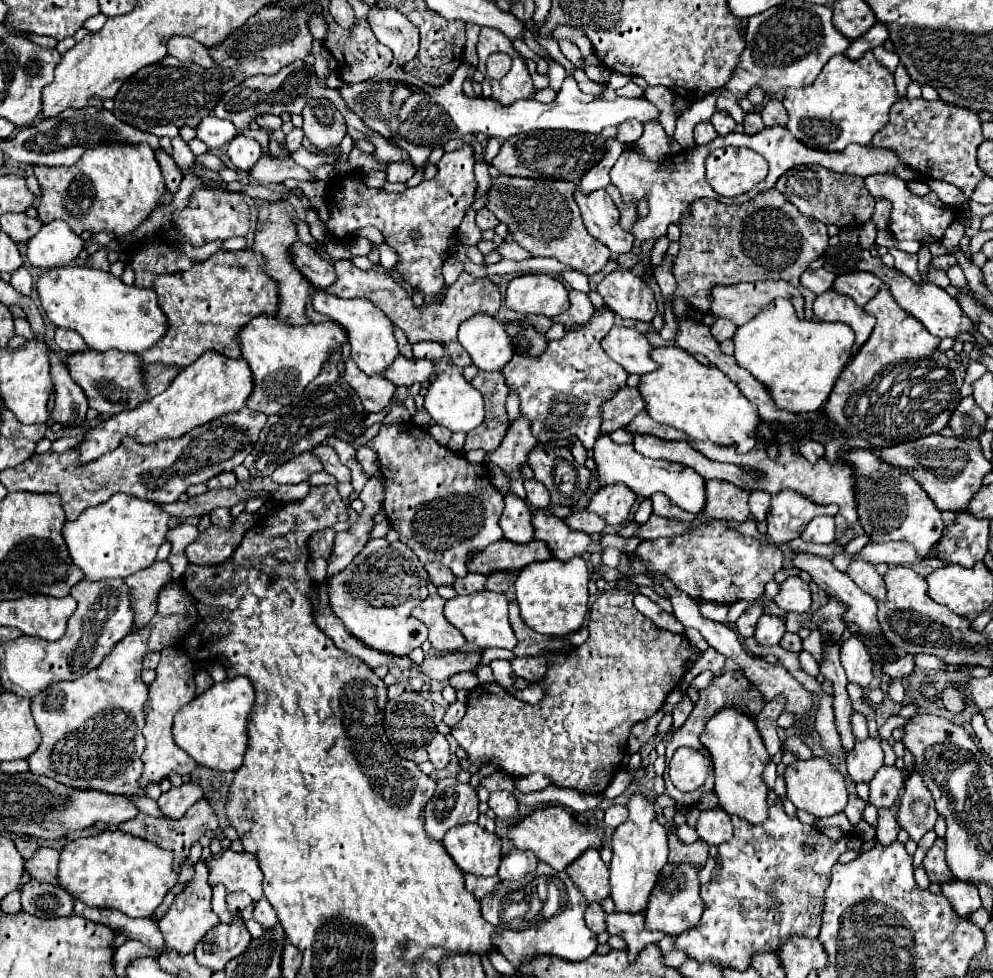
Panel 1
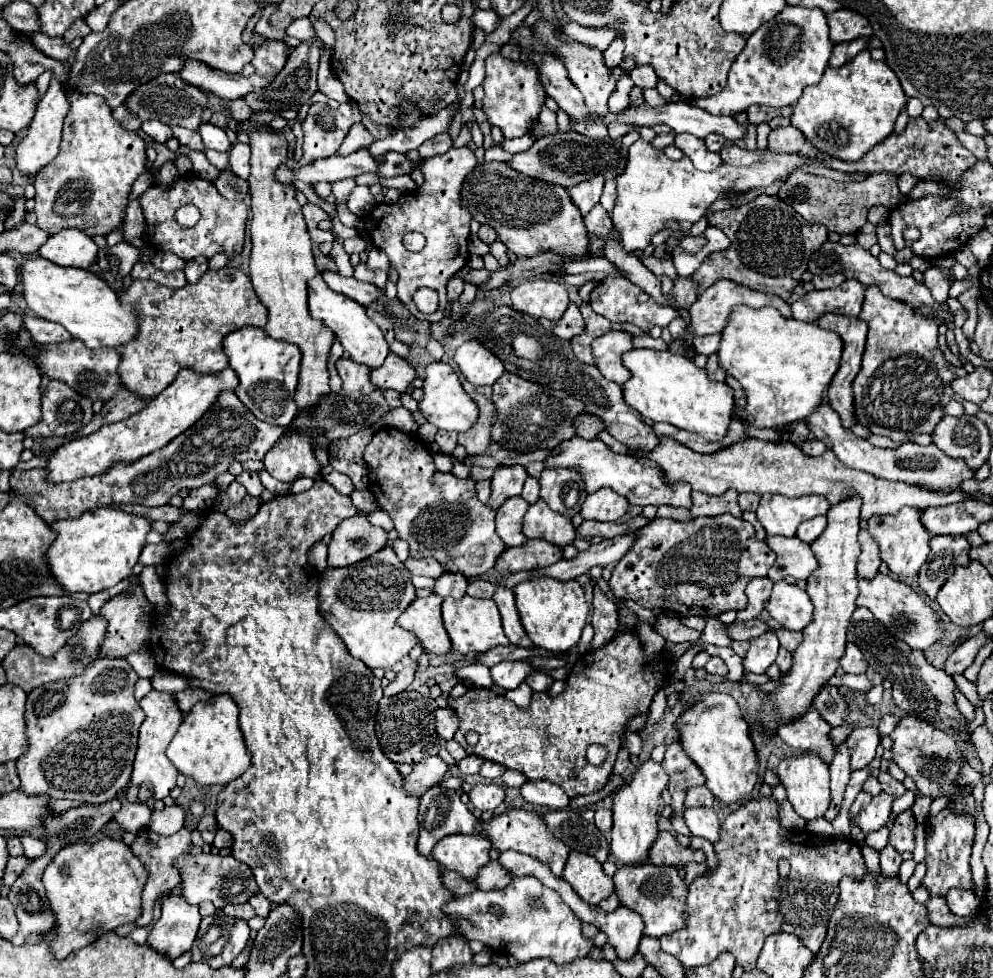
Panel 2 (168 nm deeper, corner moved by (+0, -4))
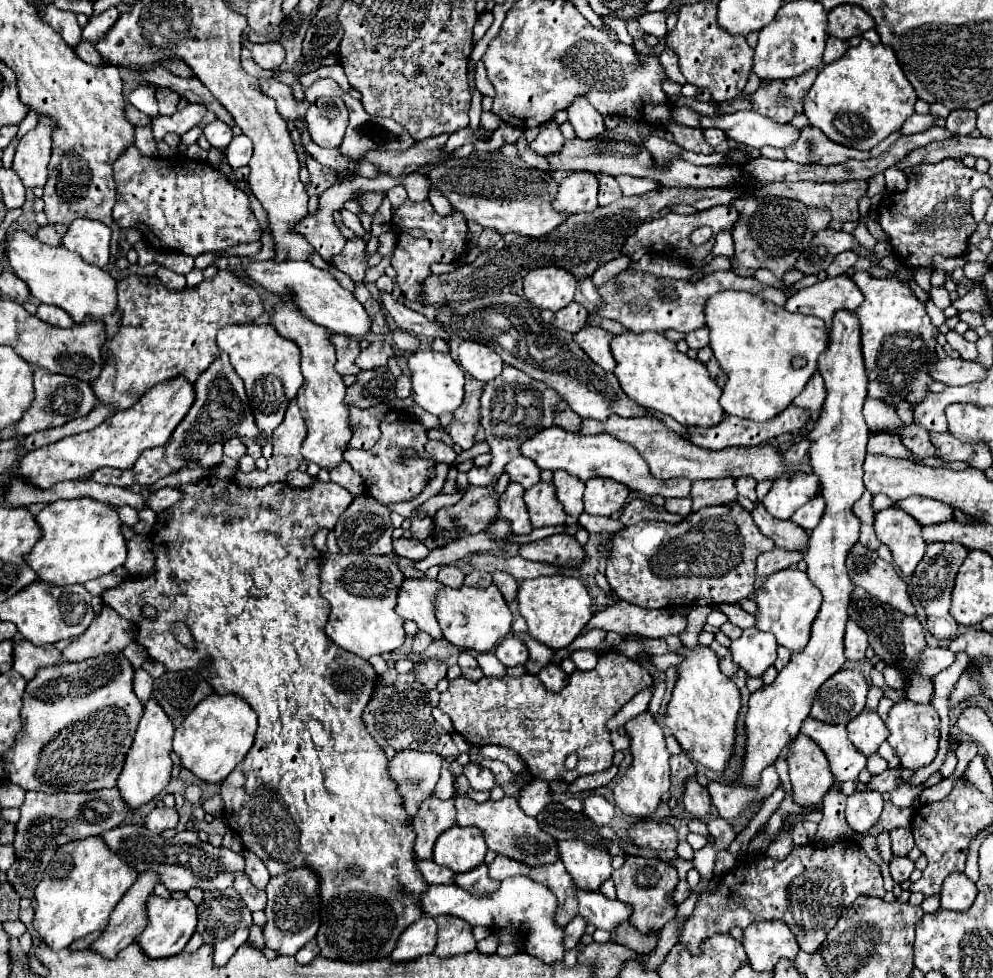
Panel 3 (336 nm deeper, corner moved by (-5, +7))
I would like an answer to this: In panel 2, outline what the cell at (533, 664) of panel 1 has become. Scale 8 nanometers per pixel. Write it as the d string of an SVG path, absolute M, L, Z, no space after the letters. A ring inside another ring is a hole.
M532 671L532 673L524 679L524 683L528 683L534 691L548 691L548 689L552 687L554 679L552 679L548 673L544 673L544 671Z

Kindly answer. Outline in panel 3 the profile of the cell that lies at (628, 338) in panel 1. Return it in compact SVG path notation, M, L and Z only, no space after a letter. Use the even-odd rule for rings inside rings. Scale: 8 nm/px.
M593 326L593 328L583 328L577 334L573 334L573 342L577 342L581 346L581 350L603 370L613 372L615 368L615 360L613 354L609 352L609 340L613 338L613 334Z

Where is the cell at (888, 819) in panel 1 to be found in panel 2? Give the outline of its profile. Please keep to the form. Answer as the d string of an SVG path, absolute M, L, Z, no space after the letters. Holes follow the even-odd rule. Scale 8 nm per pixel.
M888 843L882 851L880 851L880 869L884 875L896 875L898 869L900 869L900 863L902 863L902 857L900 853Z

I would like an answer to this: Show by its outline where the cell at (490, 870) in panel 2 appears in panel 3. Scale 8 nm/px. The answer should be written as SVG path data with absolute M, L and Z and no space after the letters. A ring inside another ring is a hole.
M481 864L475 870L465 872L465 874L457 874L453 878L453 882L457 886L461 886L463 890L467 890L469 894L473 894L473 896L483 896L483 894L495 892L499 888L497 880L489 880L489 876L487 876L487 864Z

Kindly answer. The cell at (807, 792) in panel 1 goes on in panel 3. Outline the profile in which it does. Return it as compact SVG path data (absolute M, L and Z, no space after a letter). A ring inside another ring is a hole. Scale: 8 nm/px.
M799 734L787 752L789 764L789 778L793 786L793 800L799 806L817 806L821 804L823 796L833 786L833 774L829 772L829 762L817 744Z

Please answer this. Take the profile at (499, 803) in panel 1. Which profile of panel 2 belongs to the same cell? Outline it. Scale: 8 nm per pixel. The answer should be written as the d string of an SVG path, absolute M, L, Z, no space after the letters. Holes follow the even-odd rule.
M474 785L470 791L470 801L480 811L494 811L504 801L504 789L500 785Z

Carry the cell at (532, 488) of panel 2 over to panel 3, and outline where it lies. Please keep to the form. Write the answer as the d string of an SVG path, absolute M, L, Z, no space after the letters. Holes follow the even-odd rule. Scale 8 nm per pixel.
M517 456L511 462L507 462L503 472L509 474L513 482L519 482L523 488L531 488L533 484L539 482L537 464L533 464L533 460L525 460L525 456Z

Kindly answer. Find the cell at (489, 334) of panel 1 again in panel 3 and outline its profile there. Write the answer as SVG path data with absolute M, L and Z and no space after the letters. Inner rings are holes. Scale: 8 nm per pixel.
M461 342L457 354L465 374L469 374L475 380L489 382L503 370L503 360L499 358L499 354L485 344Z

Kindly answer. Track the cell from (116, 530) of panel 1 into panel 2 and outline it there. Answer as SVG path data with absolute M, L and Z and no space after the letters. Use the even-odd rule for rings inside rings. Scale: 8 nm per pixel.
M96 509L78 519L64 519L52 523L56 539L48 549L48 565L58 583L68 591L98 593L102 589L118 585L132 575L134 565L140 559L140 551L146 545L146 535L152 531L152 521L126 513L122 509Z

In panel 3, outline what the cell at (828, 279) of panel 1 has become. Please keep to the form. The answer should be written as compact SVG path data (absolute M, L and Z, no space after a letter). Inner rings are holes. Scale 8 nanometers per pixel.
M851 250L837 254L835 260L833 260L833 262L829 264L829 268L827 268L827 276L833 278L833 276L841 276L841 274L845 274L845 272L857 262L857 258L859 258L859 256L857 256L855 252L851 252Z

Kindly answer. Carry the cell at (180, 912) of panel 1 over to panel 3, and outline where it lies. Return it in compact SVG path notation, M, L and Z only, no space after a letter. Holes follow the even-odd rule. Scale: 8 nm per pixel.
M155 894L149 896L145 906L147 906L147 926L135 938L141 952L145 952L145 956L149 958L169 958L173 954L179 954L197 928L197 906L187 896L181 900L175 900L175 898L165 900Z

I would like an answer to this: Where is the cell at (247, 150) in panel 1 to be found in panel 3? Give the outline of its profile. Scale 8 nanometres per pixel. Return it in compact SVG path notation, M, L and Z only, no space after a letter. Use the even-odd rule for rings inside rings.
M245 134L235 136L231 140L231 144L225 148L225 156L227 156L227 162L231 164L231 168L247 166L253 156L253 142Z

